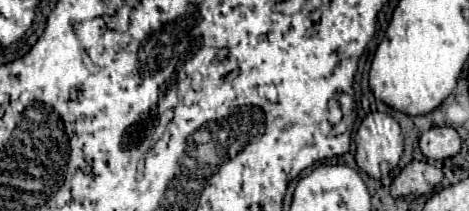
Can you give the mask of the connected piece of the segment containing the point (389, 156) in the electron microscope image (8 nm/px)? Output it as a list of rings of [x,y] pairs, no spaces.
[[[368,113],[356,131],[356,163],[370,177],[380,179],[380,163],[386,161],[392,167],[398,165],[402,157],[404,135],[396,119],[386,113]]]

